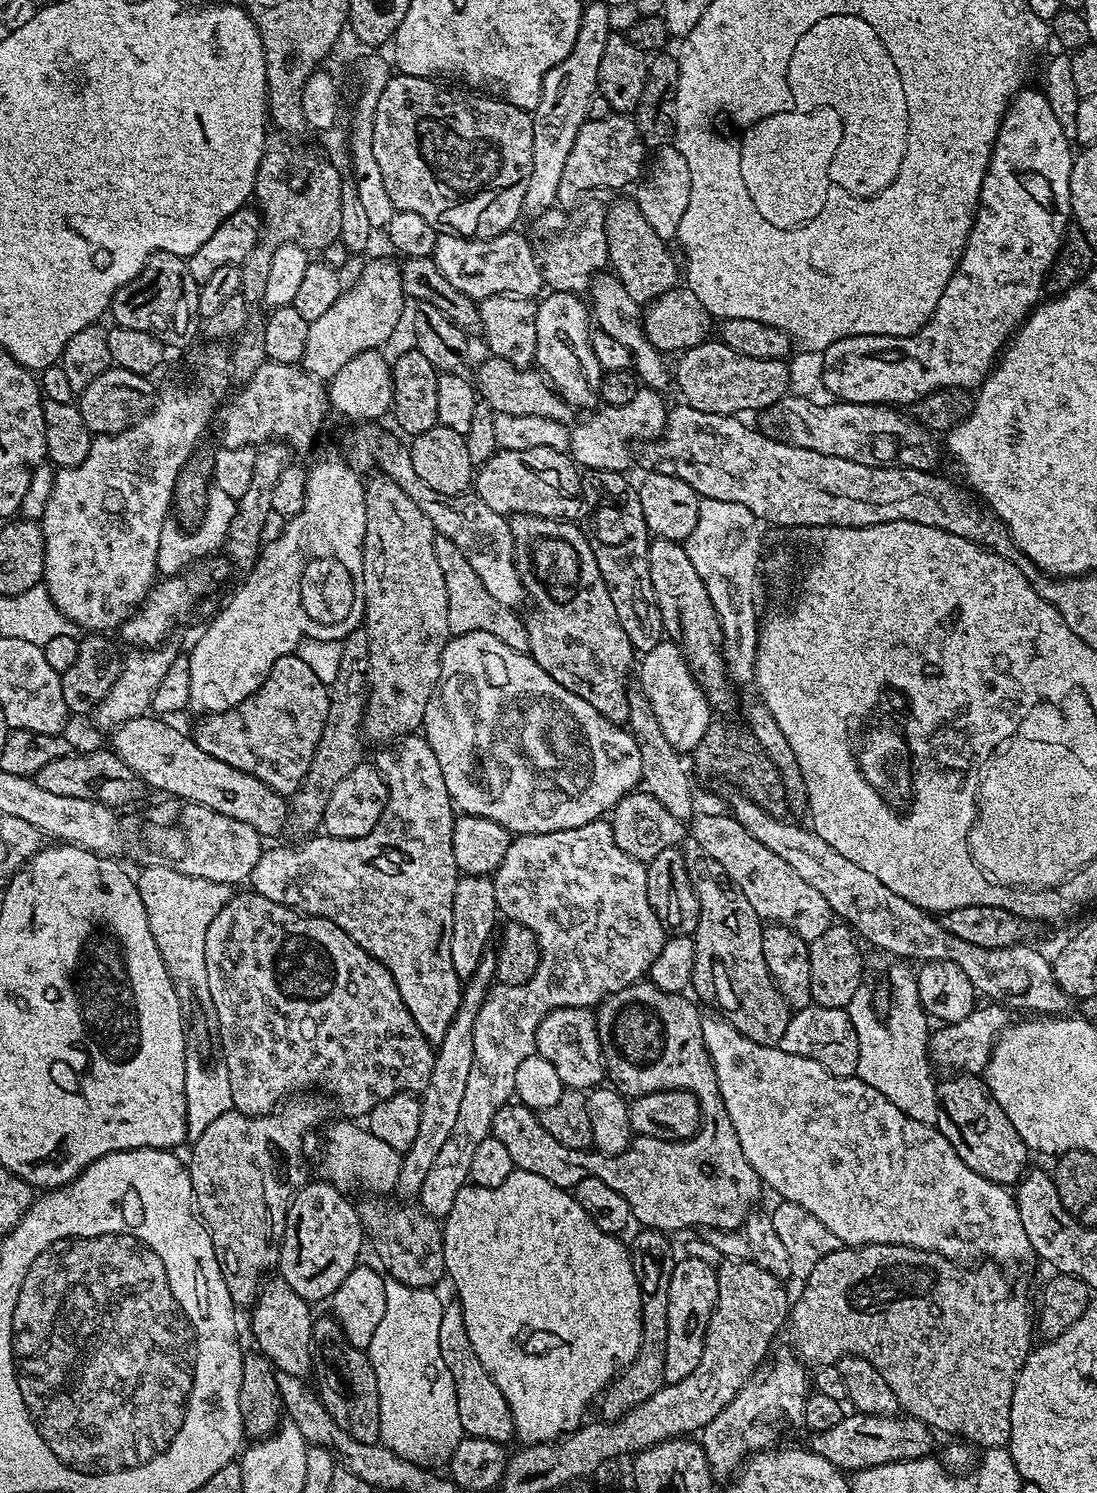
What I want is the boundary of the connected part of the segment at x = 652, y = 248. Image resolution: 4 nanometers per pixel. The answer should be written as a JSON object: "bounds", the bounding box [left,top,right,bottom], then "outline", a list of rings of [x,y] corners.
{"bounds":[604,199,678,306],"outline":[[[635,199],[616,200],[612,205],[609,203],[604,213],[604,225],[611,271],[616,273],[622,286],[626,286],[626,294],[630,294],[635,304],[647,306],[666,294],[666,290],[677,287],[678,260],[676,264],[675,258],[668,253],[669,245],[646,222]]]}

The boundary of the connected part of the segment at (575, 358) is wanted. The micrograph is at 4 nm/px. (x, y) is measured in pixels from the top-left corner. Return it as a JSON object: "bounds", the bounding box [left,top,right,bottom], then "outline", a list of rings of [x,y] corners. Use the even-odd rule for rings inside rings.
{"bounds":[535,291,604,410],"outline":[[[549,291],[547,295],[536,306],[535,367],[574,410],[595,409],[604,371],[591,345],[594,321],[589,305],[574,292]]]}

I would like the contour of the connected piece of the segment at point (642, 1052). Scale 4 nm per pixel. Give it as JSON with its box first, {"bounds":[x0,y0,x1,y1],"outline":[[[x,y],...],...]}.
{"bounds":[492,982,762,1234],"outline":[[[637,982],[626,985],[622,990],[604,997],[595,1009],[596,1025],[600,1031],[600,1041],[604,1047],[604,1063],[611,1083],[621,1093],[643,1094],[645,1092],[661,1092],[662,1090],[678,1090],[692,1092],[700,1101],[702,1123],[699,1132],[690,1140],[683,1141],[680,1156],[644,1156],[637,1162],[632,1154],[606,1157],[598,1151],[583,1148],[562,1146],[558,1138],[552,1137],[546,1126],[540,1124],[539,1115],[533,1109],[519,1102],[509,1102],[498,1110],[492,1123],[492,1132],[510,1150],[513,1165],[522,1172],[542,1174],[554,1186],[575,1189],[582,1178],[603,1175],[604,1180],[630,1206],[635,1223],[648,1230],[659,1230],[665,1234],[673,1234],[679,1228],[720,1228],[723,1232],[735,1232],[743,1229],[749,1213],[753,1211],[752,1203],[760,1196],[762,1181],[760,1175],[746,1162],[746,1154],[742,1154],[742,1146],[738,1142],[738,1134],[730,1122],[724,1109],[722,1094],[718,1090],[718,1082],[714,1074],[714,1066],[708,1057],[708,1051],[702,1038],[702,1012],[690,1001],[687,995],[679,992],[667,992],[650,982]]]}

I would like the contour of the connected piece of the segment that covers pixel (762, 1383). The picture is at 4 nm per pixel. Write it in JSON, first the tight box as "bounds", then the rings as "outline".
{"bounds":[698,1359,810,1477],"outline":[[[773,1359],[767,1366],[757,1368],[744,1389],[699,1433],[698,1440],[704,1446],[713,1477],[731,1477],[753,1454],[771,1449],[784,1424],[799,1425],[803,1421],[810,1376],[804,1373],[805,1365],[799,1359],[791,1359]]]}

